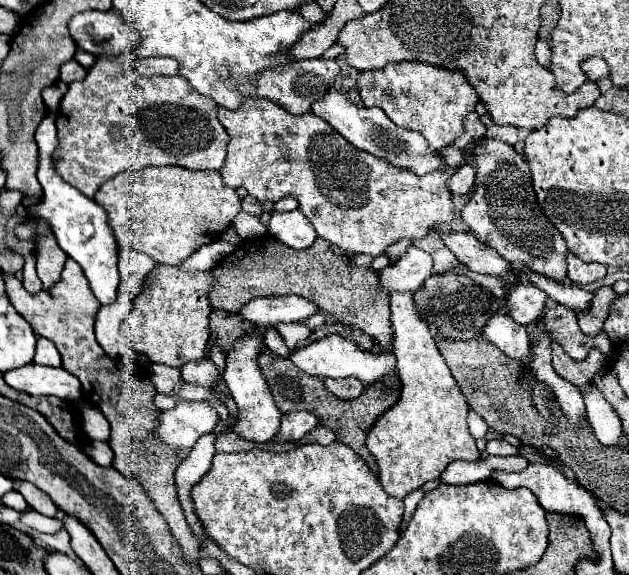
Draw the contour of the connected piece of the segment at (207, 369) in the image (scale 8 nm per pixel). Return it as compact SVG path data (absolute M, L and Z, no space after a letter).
M198 359L198 361L190 361L186 363L182 369L182 379L188 381L188 383L200 383L208 389L212 389L218 397L218 383L216 383L216 375L218 375L218 369L216 365L210 361L210 359Z

